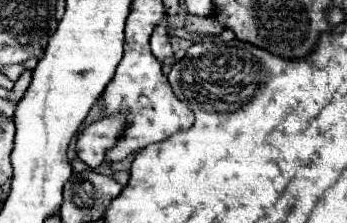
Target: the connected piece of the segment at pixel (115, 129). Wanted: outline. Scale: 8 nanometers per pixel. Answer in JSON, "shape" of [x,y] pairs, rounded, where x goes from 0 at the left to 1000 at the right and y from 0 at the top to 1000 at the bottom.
{"shape":[[[334,507],[323,525],[288,534],[265,561],[254,561],[219,632],[219,686],[225,713],[248,722],[259,758],[277,758],[300,731],[305,677],[340,632],[357,561],[363,561],[363,507]]]}

